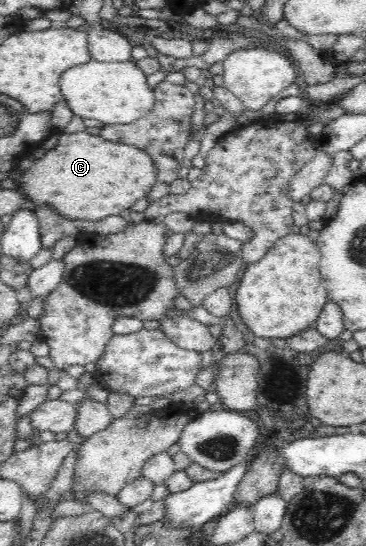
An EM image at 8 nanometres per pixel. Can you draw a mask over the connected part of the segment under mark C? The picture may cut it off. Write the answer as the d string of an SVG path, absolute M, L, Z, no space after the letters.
M85 131L58 133L57 146L18 175L18 186L29 206L49 204L67 219L97 221L119 215L153 190L157 169L145 151L125 143L109 143Z

